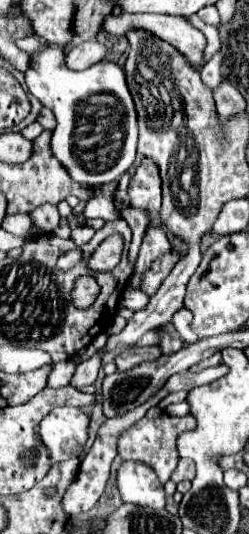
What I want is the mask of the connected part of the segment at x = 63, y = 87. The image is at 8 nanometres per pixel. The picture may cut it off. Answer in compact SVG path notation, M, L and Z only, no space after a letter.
M45 43L45 47L39 53L31 55L29 69L25 71L25 85L31 95L35 95L45 107L49 107L55 113L57 127L53 131L51 147L55 157L63 163L63 167L67 167L73 181L93 187L111 183L117 181L133 165L137 151L137 137L139 137L137 113L125 83L125 73L117 63L103 59L85 71L71 71L65 65L63 47Z

